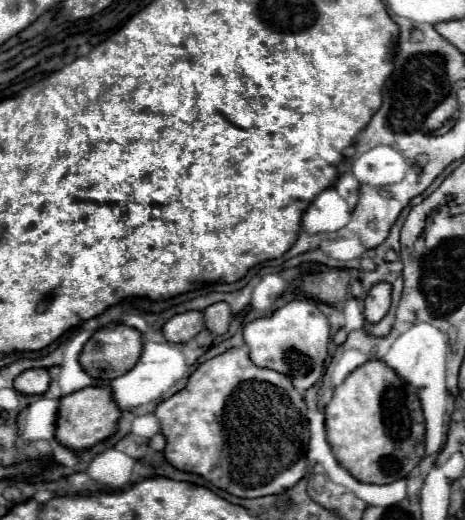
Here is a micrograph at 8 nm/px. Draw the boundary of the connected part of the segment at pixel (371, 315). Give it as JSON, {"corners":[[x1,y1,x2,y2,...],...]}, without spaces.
{"corners":[[377,283,371,287,365,299,365,319,369,323,379,323,391,305,391,285]]}

